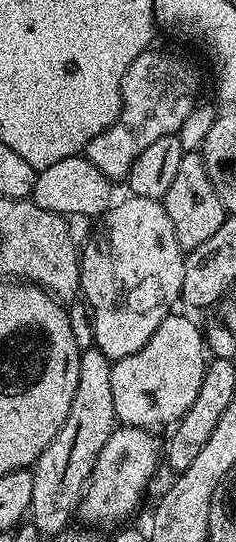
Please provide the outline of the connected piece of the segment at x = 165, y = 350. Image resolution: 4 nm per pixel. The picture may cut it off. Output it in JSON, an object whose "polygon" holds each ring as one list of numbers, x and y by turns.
{"polygon":[[171,313,148,337,148,341,136,353,123,359,113,360,110,372,112,373,112,405,116,405,116,417,123,427,141,427,157,429,156,427,169,428,181,419,196,401,196,393,200,393,200,381,206,372,208,362,207,344,204,342,204,331,198,328,186,315]]}

